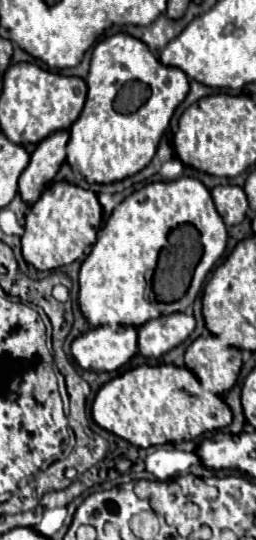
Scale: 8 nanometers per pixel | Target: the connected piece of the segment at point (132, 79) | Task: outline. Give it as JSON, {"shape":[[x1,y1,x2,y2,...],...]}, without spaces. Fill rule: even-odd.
{"shape":[[115,33,93,49,87,87,85,107,69,129,67,163,89,183,113,183,149,165,173,111,189,93,189,79,181,69,161,65,143,41],[127,83,129,109,121,113,115,109,115,99,125,93]]}

